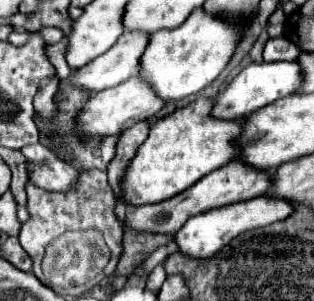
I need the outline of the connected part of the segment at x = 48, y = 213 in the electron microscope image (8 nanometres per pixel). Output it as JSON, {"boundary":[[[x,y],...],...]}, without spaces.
{"boundary":[[[89,169],[79,177],[79,189],[75,193],[51,193],[41,187],[35,187],[28,179],[26,184],[27,199],[29,199],[29,211],[31,219],[23,223],[21,233],[19,233],[19,243],[21,247],[31,255],[33,259],[33,273],[37,277],[43,277],[41,273],[41,261],[45,247],[49,241],[59,237],[59,233],[65,233],[67,229],[97,229],[101,231],[103,239],[107,243],[115,243],[115,265],[119,263],[121,257],[121,243],[123,243],[123,227],[119,225],[113,209],[115,209],[115,199],[111,193],[111,187],[107,183],[107,173],[99,169]]]}

